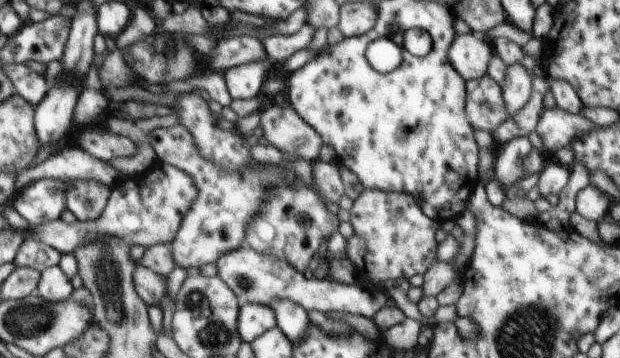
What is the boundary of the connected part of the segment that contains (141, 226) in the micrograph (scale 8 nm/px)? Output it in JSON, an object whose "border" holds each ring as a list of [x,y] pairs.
{"border":[[[158,163],[149,174],[130,178],[123,186],[111,190],[107,205],[99,219],[67,224],[60,218],[46,224],[33,225],[31,232],[28,235],[23,234],[23,238],[32,238],[50,245],[62,255],[72,253],[76,247],[84,243],[95,243],[98,237],[108,235],[120,237],[132,245],[170,245],[180,228],[183,216],[198,195],[199,189],[189,174],[172,164]]]}

